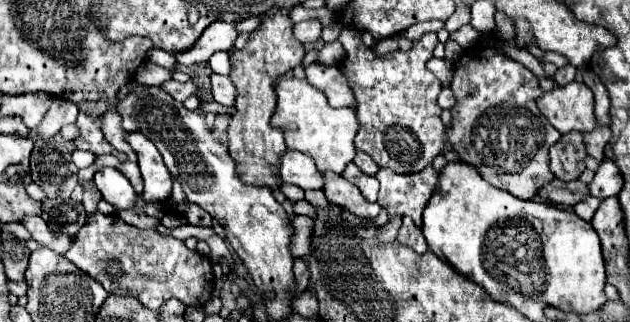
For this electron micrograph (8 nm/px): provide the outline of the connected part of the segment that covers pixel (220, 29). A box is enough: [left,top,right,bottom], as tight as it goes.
[175,21,237,67]

